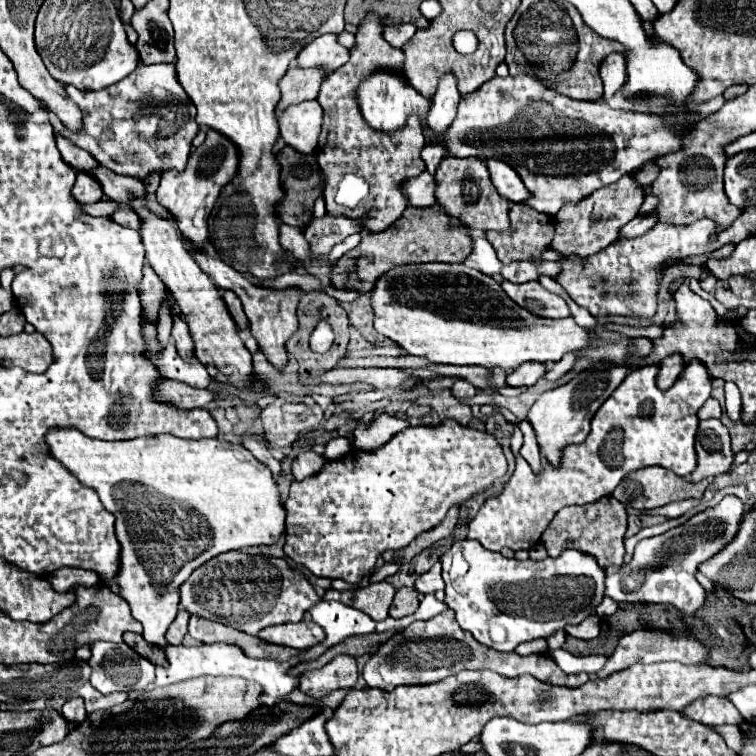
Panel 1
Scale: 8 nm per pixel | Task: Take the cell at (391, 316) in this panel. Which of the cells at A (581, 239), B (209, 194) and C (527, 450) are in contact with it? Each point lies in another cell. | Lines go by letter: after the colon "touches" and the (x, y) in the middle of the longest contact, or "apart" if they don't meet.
A: apart
B: apart
C: apart

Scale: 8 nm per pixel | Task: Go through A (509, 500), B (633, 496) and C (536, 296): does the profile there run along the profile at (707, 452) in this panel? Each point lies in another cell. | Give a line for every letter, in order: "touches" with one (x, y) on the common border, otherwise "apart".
A: touches (694, 449)
B: touches (698, 481)
C: apart

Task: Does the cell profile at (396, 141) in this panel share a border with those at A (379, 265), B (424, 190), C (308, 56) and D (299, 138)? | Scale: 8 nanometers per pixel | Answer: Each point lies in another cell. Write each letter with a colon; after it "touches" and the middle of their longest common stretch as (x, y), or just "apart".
A: touches (391, 224)
B: touches (402, 182)
C: touches (343, 64)
D: touches (321, 124)

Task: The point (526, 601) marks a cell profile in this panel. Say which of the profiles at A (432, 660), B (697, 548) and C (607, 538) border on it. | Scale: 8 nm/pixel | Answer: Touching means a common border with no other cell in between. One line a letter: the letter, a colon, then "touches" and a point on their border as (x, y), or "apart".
A: touches (474, 636)
B: touches (604, 585)
C: touches (582, 552)

